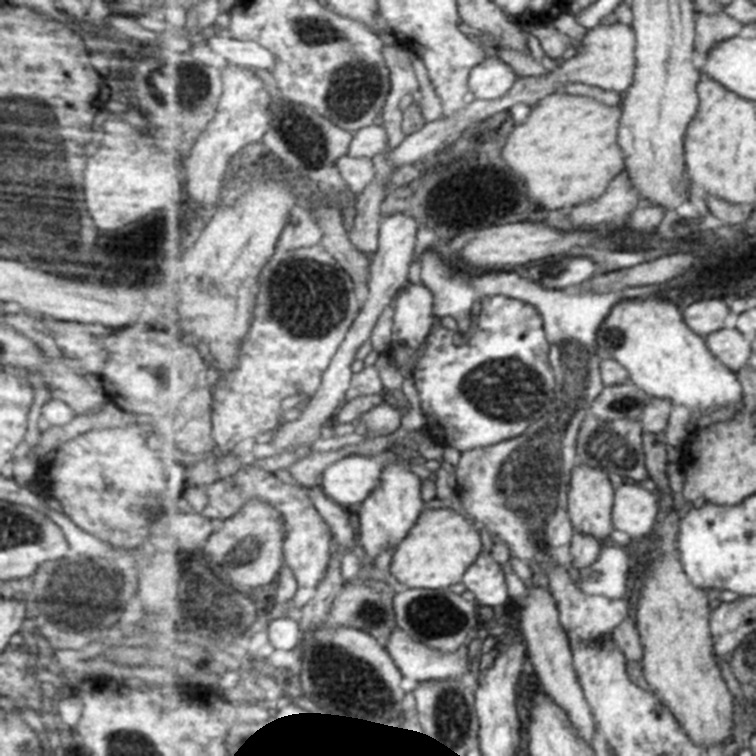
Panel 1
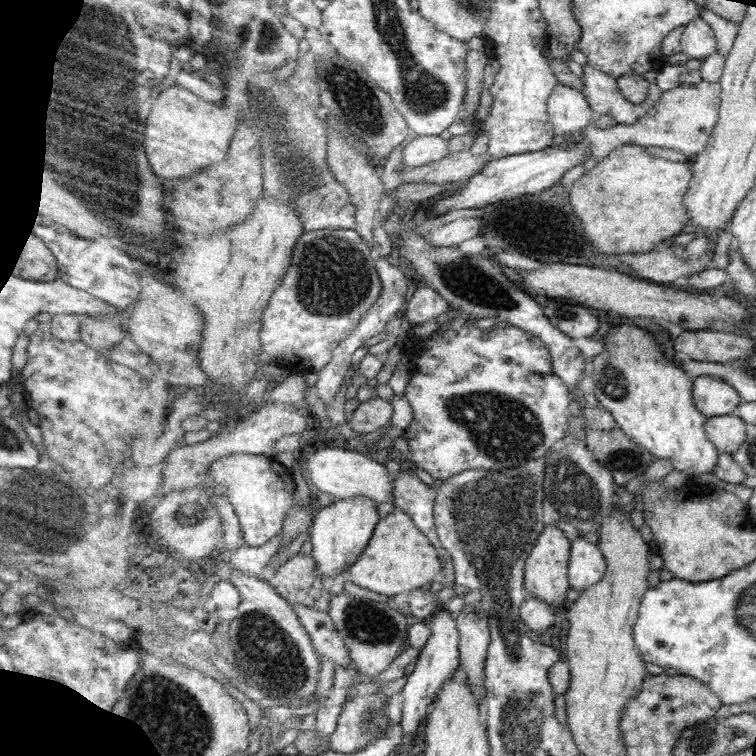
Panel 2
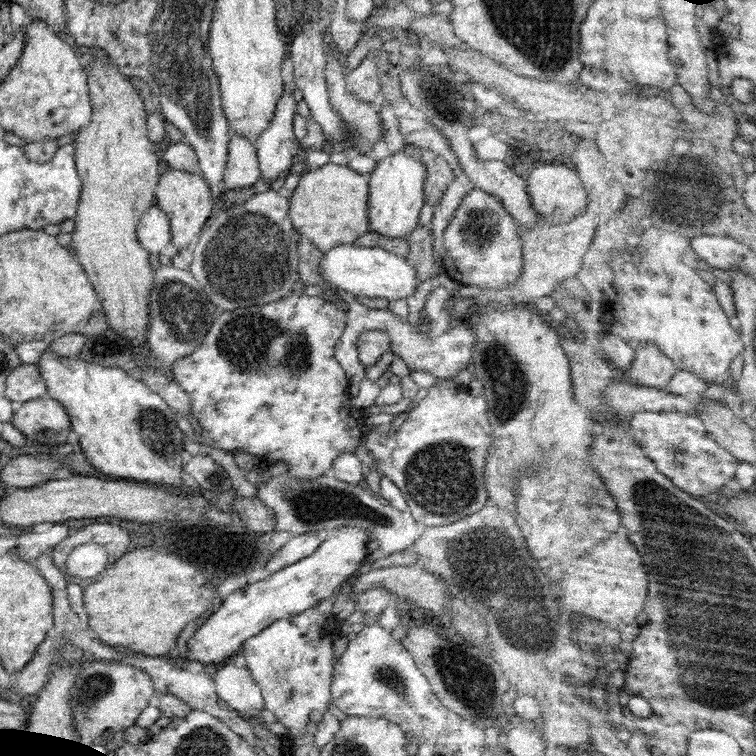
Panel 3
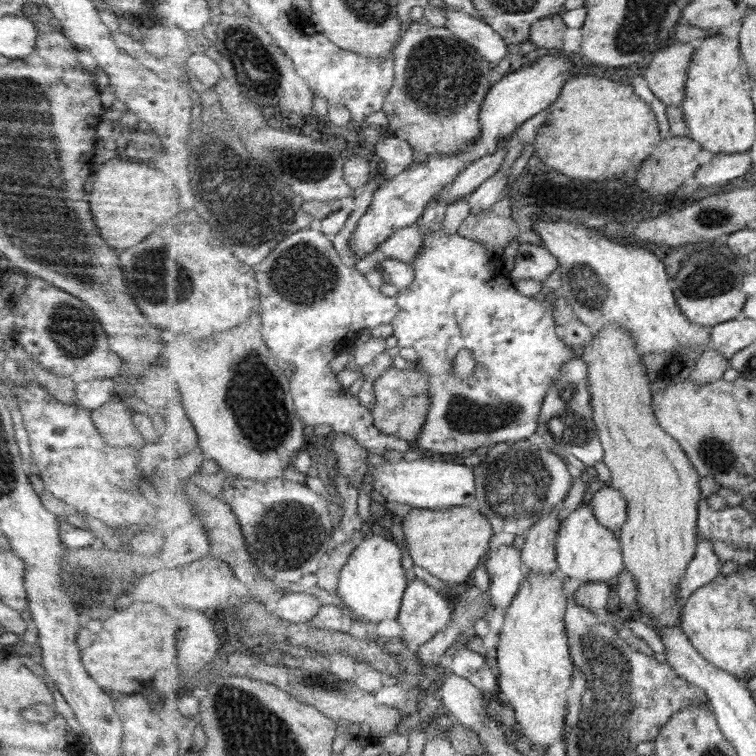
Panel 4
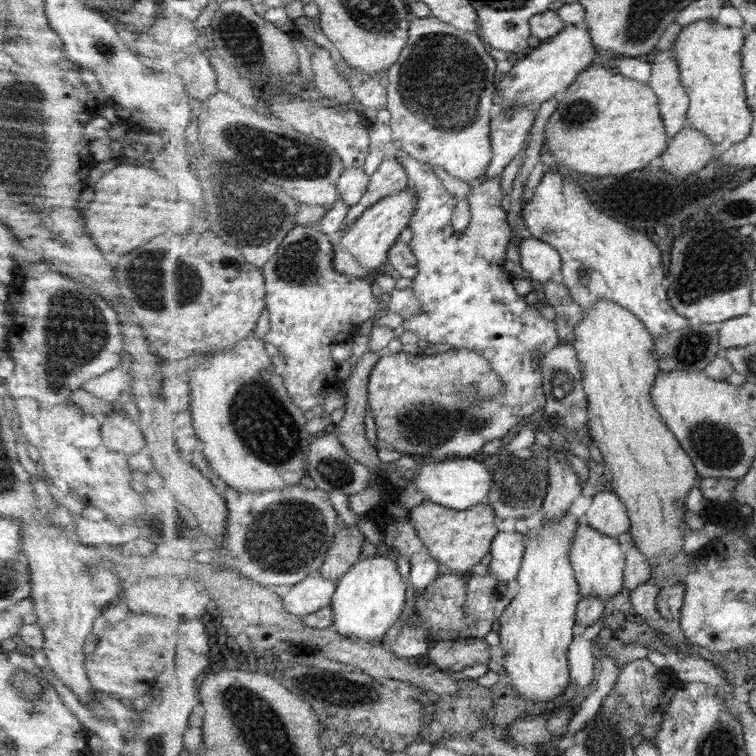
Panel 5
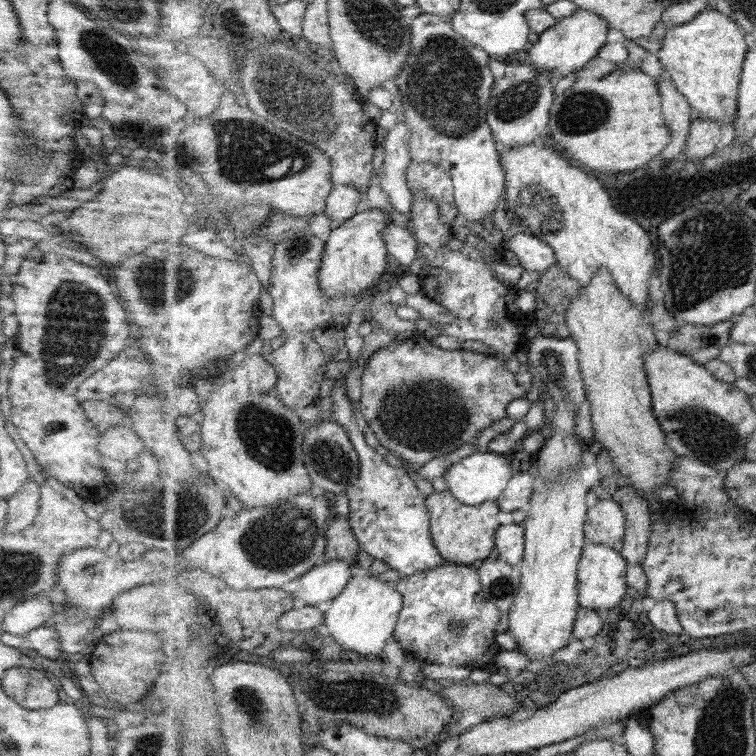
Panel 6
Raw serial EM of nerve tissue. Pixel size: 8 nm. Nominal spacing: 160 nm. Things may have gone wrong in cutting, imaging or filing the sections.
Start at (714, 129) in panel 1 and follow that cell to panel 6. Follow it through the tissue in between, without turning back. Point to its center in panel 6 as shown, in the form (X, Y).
(705, 59)

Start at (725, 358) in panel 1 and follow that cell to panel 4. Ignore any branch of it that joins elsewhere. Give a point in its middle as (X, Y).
(731, 338)

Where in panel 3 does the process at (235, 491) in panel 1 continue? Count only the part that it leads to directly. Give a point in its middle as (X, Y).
(481, 246)

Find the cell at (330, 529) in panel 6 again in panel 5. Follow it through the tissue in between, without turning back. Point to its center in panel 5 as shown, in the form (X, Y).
(346, 551)

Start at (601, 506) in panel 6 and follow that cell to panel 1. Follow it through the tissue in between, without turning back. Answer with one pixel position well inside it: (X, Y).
(636, 510)

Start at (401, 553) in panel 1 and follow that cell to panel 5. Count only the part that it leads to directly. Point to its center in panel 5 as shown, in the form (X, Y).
(459, 539)

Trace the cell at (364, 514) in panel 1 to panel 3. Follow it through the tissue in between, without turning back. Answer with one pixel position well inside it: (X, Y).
(394, 196)

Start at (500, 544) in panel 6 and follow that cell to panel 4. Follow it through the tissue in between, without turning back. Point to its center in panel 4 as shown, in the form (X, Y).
(506, 569)

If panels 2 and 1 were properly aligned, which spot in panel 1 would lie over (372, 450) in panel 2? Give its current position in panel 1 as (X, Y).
(390, 449)

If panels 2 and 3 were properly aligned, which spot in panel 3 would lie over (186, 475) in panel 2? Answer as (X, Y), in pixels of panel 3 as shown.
(551, 251)

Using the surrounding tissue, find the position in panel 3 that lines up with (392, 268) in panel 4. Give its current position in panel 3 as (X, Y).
(354, 486)

